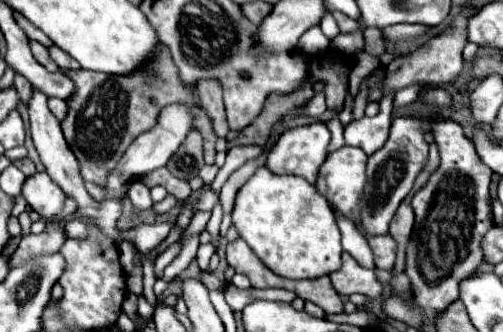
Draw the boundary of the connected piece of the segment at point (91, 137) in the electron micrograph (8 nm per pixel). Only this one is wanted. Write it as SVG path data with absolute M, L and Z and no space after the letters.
M161 46L159 56L131 76L109 76L103 72L77 70L65 72L77 84L75 96L67 102L69 112L61 122L67 144L79 160L81 176L87 182L105 182L107 174L117 166L127 146L145 130L153 128L161 108L173 102L187 102L191 90L179 80L177 66L171 60L169 48Z

